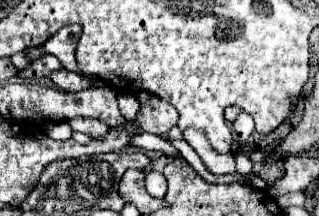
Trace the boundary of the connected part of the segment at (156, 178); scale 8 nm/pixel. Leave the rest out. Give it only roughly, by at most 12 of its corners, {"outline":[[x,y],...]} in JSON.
{"outline":[[150,171],[146,188],[155,198],[164,198],[167,181],[160,172]]}

